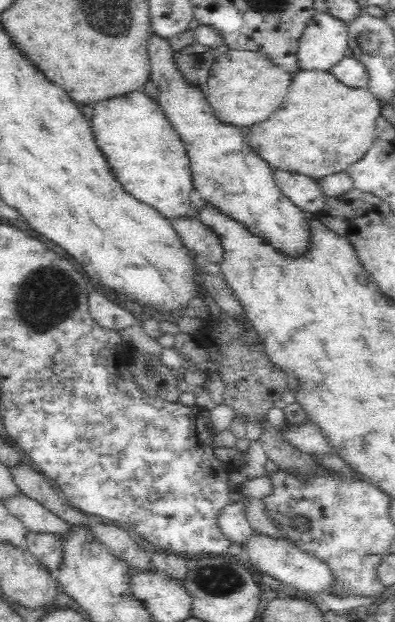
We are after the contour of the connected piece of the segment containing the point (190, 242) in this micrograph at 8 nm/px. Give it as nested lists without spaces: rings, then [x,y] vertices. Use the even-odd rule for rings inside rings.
[[[179,217],[170,219],[168,224],[176,231],[178,239],[186,250],[195,253],[212,264],[222,264],[225,251],[220,238],[207,228],[199,218]]]

